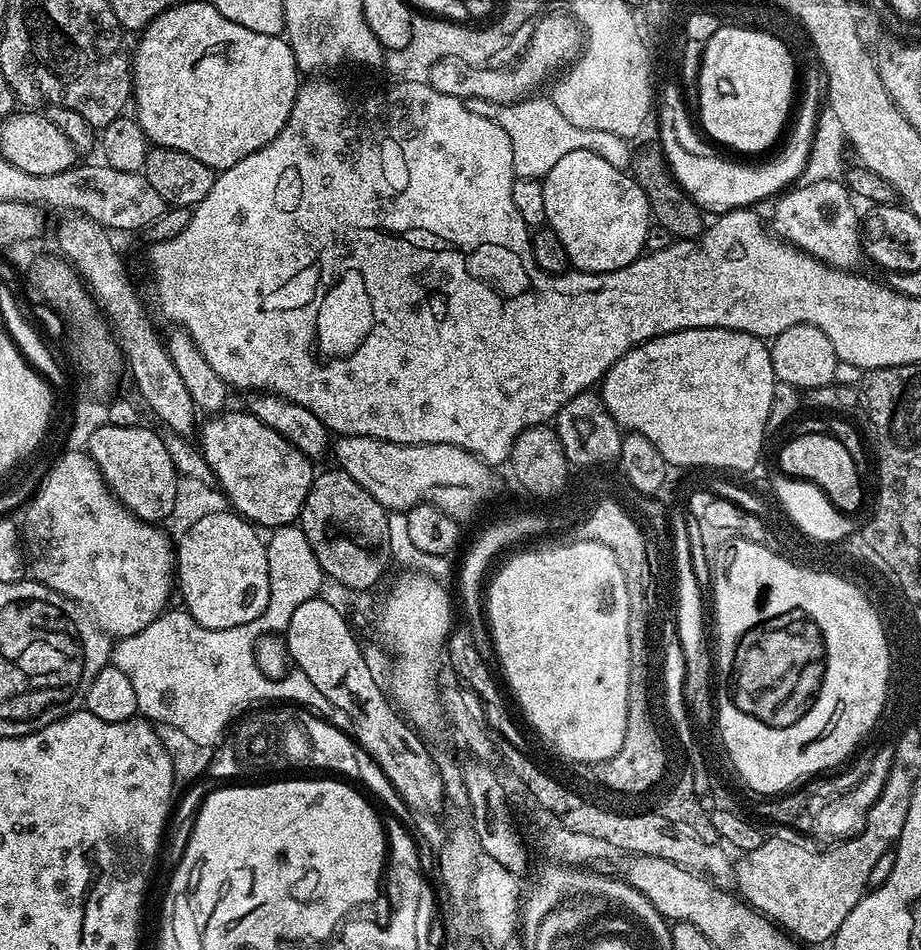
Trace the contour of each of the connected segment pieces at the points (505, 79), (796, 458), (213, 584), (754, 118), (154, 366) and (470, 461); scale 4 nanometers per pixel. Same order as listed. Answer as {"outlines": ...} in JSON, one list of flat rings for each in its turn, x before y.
{"outlines":[[[563,11,552,12,541,15,535,21,536,29,524,48,524,53,517,55,515,59,506,66,489,66,479,68,467,62,462,62,456,57,442,57,431,61,432,69,426,76,427,83,432,85,438,94,450,94,450,98,458,98,465,102,476,102,472,100,485,100,488,104,500,104,507,106,515,104,533,95,532,92,551,72,559,73,565,66,571,65,576,57,580,55,582,47,582,29,571,15]],[[822,433,793,435,791,439,780,452,779,471,783,475,816,484,832,500,833,506,844,514,858,511,860,503,864,498,866,500,866,485,860,480,858,468,843,442,835,435]],[[235,511,209,514,190,526,179,537,176,548,176,574,178,577,178,596,184,599,183,607,204,628,229,628,254,622,266,610,270,602,272,575,268,565,268,545,261,533]],[[757,28,718,30,706,42,700,59,699,127,718,143,740,152,760,152,781,139,794,108,792,85,798,82,798,64,793,53,771,31,759,32]],[[68,214,56,228,56,244,60,247,59,255,67,260,80,273,89,292,102,309,111,333,119,347,123,363,132,371,132,380,140,391,139,399,145,400,153,414,161,420,163,427,176,431,178,435,191,437,197,431,198,409,194,398,190,398,186,385,182,383,182,374,168,353,168,345,152,329,152,320,128,277,128,268,116,249,105,228,94,222,89,216]],[[340,436,334,444,339,471,350,474,389,513,403,512,421,502,438,506,453,520,472,516,496,492,491,467,474,454,449,444,395,444,369,436]]]}

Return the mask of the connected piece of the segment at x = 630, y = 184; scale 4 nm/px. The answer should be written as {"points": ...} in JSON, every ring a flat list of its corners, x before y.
{"points":[[573,150,554,162,554,170,542,177,546,194,546,224,558,234,562,246,566,246,569,265,582,272,609,272,630,266,645,251,644,243,650,225,652,212,648,209,646,194,623,168,610,166,610,162,590,154,590,150]]}

